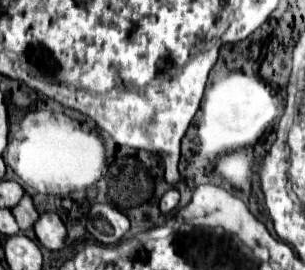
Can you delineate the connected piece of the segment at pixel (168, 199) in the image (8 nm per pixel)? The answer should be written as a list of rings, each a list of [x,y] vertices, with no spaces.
[[[171,187],[171,189],[161,197],[159,209],[161,209],[161,213],[171,213],[177,205],[179,205],[179,191],[177,191],[175,187]]]

